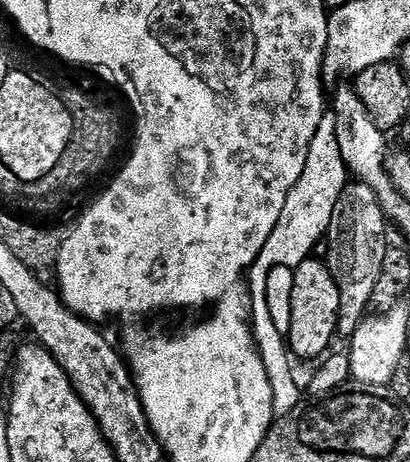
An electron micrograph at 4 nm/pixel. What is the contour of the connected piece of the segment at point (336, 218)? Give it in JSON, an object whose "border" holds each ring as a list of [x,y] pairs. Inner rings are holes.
{"border":[[[356,203],[353,207],[337,209],[330,217],[326,236],[328,271],[336,278],[340,287],[340,298],[345,304],[356,303],[360,311],[369,310],[372,291],[378,285],[384,268],[383,242],[385,232],[380,232],[386,224],[384,210],[379,205],[363,207]]]}

